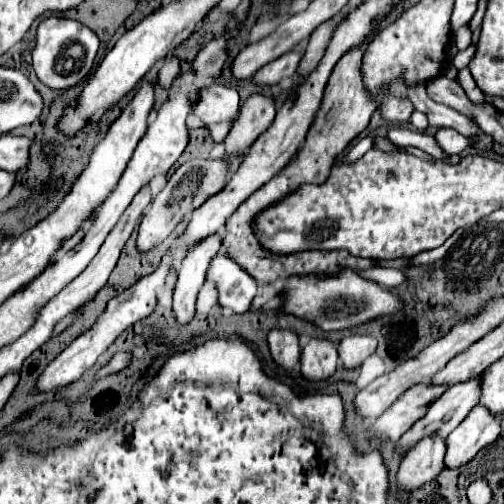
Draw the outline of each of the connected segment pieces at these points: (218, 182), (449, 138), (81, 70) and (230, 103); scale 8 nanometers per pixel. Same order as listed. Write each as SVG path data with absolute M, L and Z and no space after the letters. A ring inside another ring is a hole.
M219 158L219 160L189 160L189 162L181 164L173 172L171 182L167 182L165 188L147 206L147 210L141 218L139 230L137 230L137 240L135 240L137 252L147 254L157 244L161 244L175 230L175 226L185 218L185 214L191 214L209 196L217 194L223 188L223 178L229 170L233 170L233 164L225 164L223 158Z
M439 128L435 132L435 142L447 156L451 156L451 154L463 154L465 150L473 148L475 138L467 138L465 134L453 128Z
M49 16L41 20L35 32L35 48L33 48L33 70L37 78L49 88L65 90L81 82L89 70L93 68L93 60L99 48L99 38L81 22L61 16Z
M211 84L209 88L199 90L199 98L193 106L193 116L197 116L205 126L217 122L231 122L235 120L239 110L239 94L233 88Z

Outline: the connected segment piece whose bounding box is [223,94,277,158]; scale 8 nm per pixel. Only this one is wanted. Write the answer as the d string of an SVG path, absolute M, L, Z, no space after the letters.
M253 94L241 106L237 120L231 126L231 132L223 140L225 158L231 158L231 154L245 154L249 146L257 140L257 136L263 134L271 126L275 114L277 110L271 98Z

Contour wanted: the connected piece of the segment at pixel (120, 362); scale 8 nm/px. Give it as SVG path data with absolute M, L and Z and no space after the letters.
M117 352L117 354L107 362L107 366L103 366L103 370L99 370L99 372L95 374L95 378L101 380L101 378L105 378L105 376L109 376L109 374L121 372L121 370L125 370L129 364L131 364L131 352Z

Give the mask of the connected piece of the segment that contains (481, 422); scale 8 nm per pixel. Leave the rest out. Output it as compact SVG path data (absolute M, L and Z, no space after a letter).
M475 406L475 408L467 414L467 418L447 436L445 468L451 468L451 470L453 470L453 468L459 468L459 466L463 466L463 464L467 464L469 460L473 460L473 456L475 456L481 448L485 448L487 444L493 444L495 438L499 436L499 432L501 432L501 428L499 428L499 422L495 420L495 416L489 414L487 408Z

